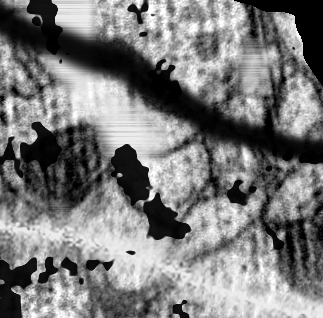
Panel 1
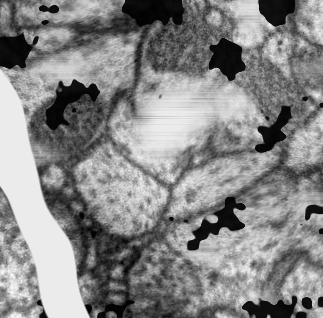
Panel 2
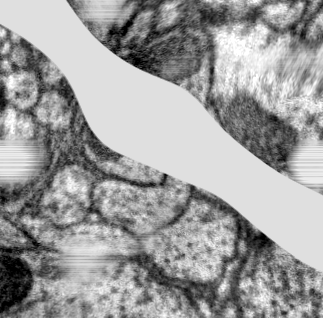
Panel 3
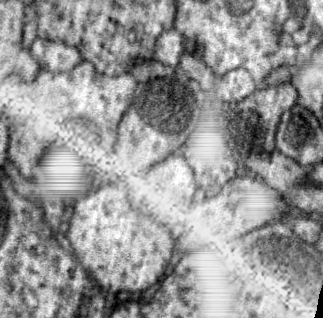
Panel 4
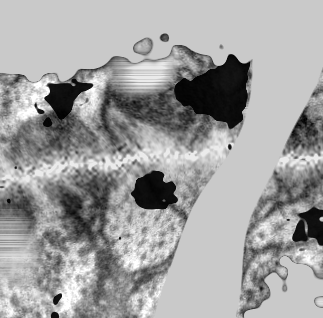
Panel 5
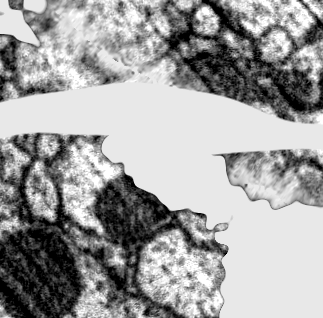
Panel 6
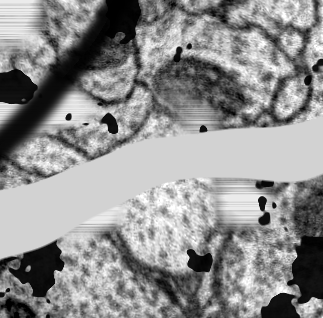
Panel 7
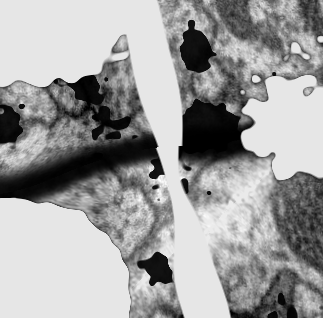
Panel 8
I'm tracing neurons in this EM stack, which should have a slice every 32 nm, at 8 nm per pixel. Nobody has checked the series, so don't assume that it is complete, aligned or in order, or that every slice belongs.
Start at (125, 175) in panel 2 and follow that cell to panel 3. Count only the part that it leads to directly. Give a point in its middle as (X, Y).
(189, 251)

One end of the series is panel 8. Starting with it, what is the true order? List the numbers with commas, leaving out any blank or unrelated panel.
8, 6, 4, 5, 7, 3, 1, 2

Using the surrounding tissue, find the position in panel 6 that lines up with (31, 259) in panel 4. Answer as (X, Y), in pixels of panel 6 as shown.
(104, 314)

